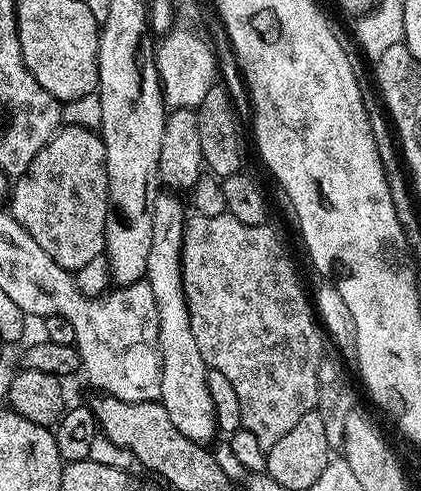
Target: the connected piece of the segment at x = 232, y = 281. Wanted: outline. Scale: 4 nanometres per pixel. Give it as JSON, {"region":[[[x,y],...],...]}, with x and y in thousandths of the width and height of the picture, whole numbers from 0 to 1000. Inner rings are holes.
{"region":[[[544,432],[508,442],[458,438],[442,448],[430,503],[432,585],[473,723],[494,749],[525,758],[558,788],[572,872],[596,880],[629,919],[682,886],[720,845],[751,835],[762,717],[777,709],[746,615],[724,599],[705,548],[644,458],[568,454]]]}

